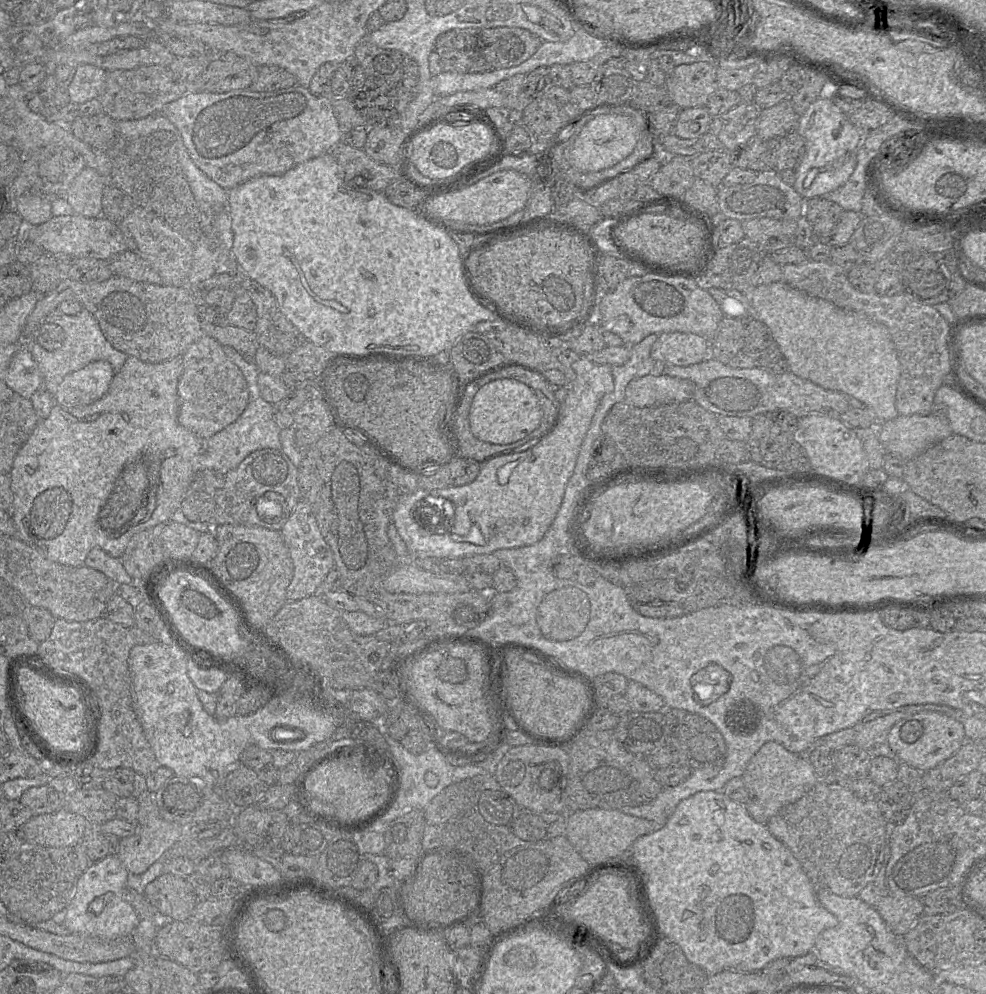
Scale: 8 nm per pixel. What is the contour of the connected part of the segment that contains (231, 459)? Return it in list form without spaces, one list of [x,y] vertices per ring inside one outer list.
[[[223,346],[226,356],[241,370],[249,389],[249,402],[239,418],[204,441],[204,451],[198,459],[198,470],[210,469],[227,472],[235,469],[249,454],[260,449],[283,451],[298,468],[305,451],[300,451],[295,443],[296,427],[280,429],[275,420],[275,406],[265,401],[259,391],[259,369],[255,362],[249,362],[231,346]]]

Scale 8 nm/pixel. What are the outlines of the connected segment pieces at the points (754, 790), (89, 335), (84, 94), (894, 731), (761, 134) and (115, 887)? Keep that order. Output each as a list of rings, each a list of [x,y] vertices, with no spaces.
[[[775,741],[766,742],[752,757],[742,775],[749,799],[744,805],[758,823],[767,824],[769,819],[785,806],[796,802],[821,780],[810,761],[788,751]]]
[[[57,308],[45,318],[45,322],[54,323],[62,327],[64,331],[64,342],[59,349],[47,351],[34,338],[24,338],[23,332],[22,341],[16,343],[25,344],[42,373],[43,388],[52,396],[55,395],[66,375],[84,368],[91,362],[99,360],[107,361],[111,364],[115,373],[117,373],[127,360],[128,355],[115,349],[107,341],[96,318],[84,308],[77,315],[66,315]]]
[[[91,64],[79,65],[74,70],[74,77],[68,86],[71,101],[82,104],[98,98],[103,92],[107,71]]]
[[[922,711],[906,715],[892,726],[887,737],[887,744],[899,763],[906,763],[921,772],[928,771],[950,758],[965,741],[963,724],[937,711]]]
[[[789,97],[771,108],[762,109],[757,118],[757,137],[771,140],[795,131],[800,116],[793,109]]]
[[[117,855],[91,862],[78,878],[72,898],[66,907],[64,927],[67,932],[89,935],[104,940],[131,937],[139,923],[139,916],[134,908],[123,899],[127,888],[129,871]]]

